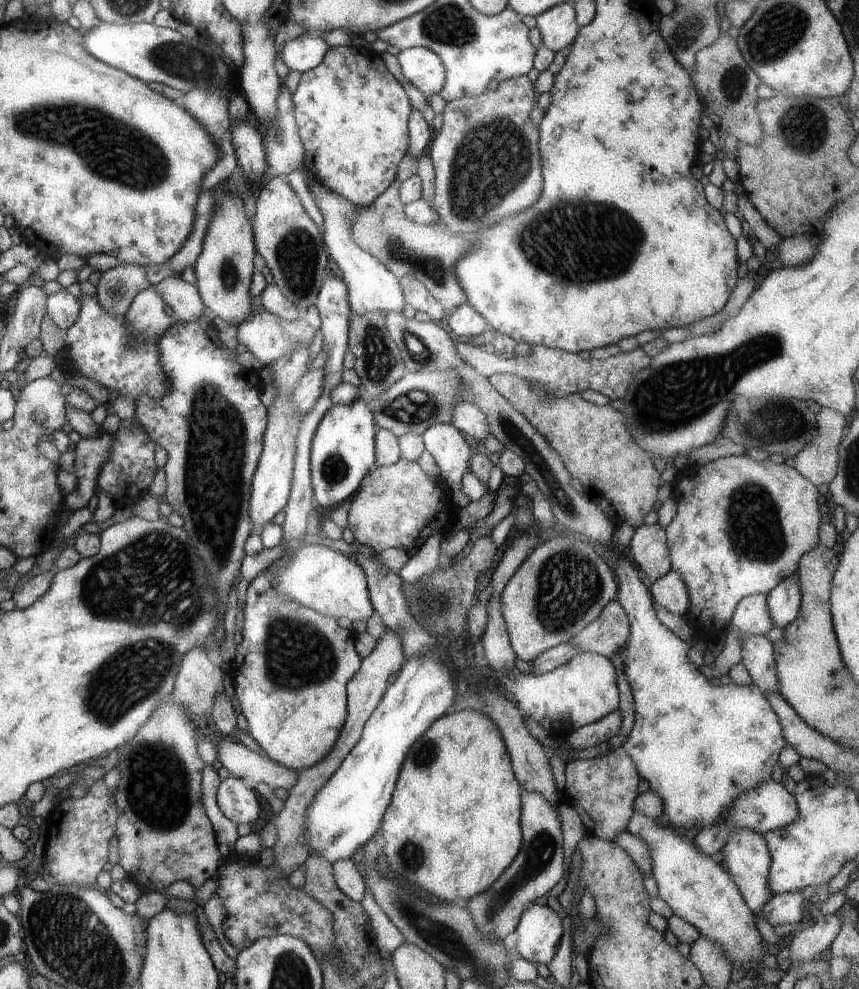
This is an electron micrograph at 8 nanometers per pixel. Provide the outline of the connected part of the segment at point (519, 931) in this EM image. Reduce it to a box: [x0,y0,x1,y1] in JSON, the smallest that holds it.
[516,901,563,966]

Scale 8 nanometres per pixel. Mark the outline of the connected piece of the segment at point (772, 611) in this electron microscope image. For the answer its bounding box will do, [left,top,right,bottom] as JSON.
[767,575,801,629]

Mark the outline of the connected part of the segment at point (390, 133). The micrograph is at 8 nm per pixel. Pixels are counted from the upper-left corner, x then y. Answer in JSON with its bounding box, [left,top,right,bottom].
[292,45,413,209]

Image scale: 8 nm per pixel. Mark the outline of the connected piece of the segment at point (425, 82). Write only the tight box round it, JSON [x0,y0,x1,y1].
[397,47,446,99]

